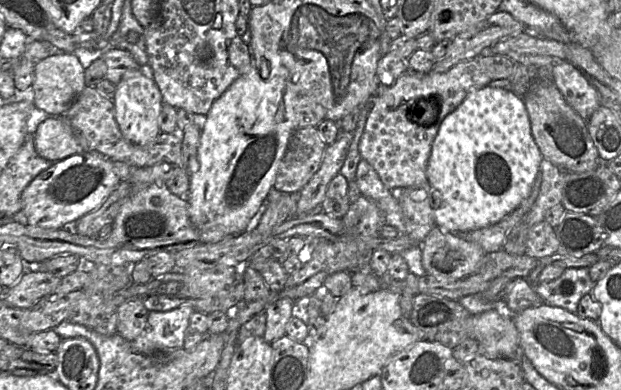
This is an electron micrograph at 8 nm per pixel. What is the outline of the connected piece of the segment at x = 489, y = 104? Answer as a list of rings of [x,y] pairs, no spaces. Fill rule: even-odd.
[[[485,86],[472,90],[442,121],[432,143],[426,168],[436,227],[450,233],[467,232],[498,223],[529,197],[539,175],[542,154],[532,136],[523,98]]]

